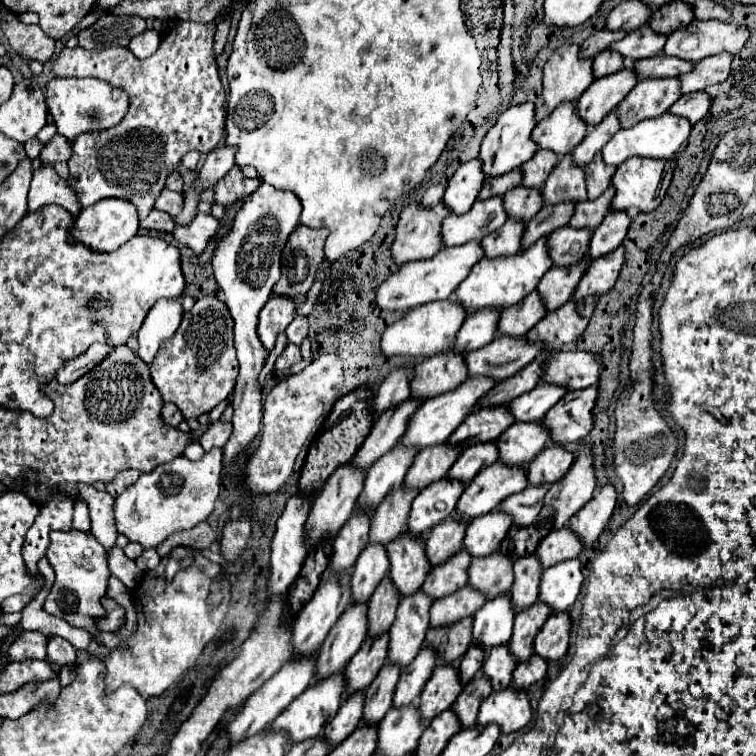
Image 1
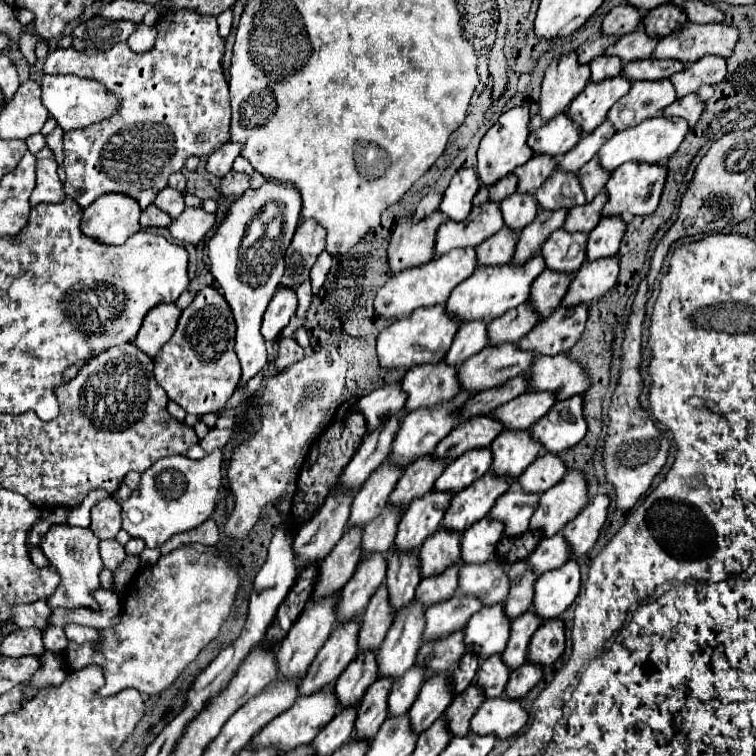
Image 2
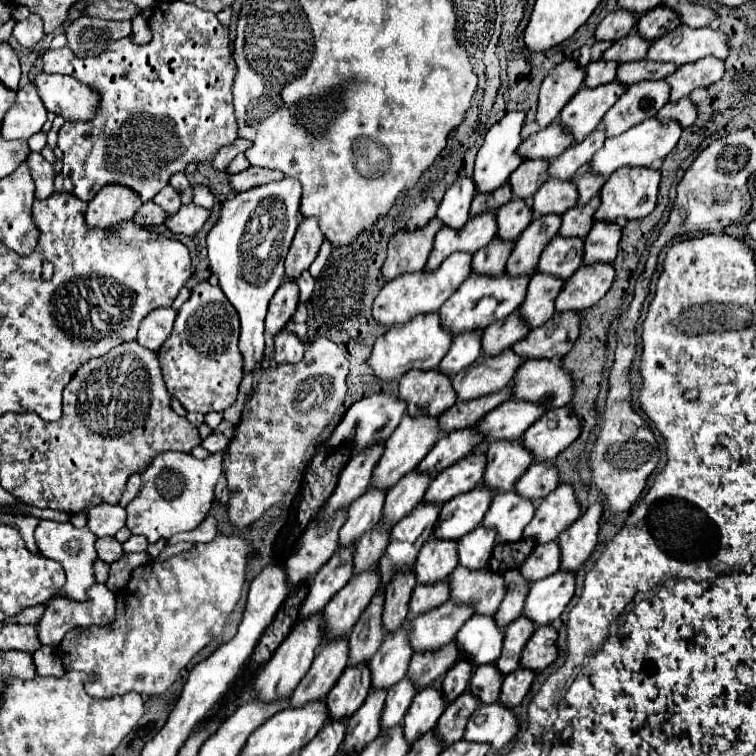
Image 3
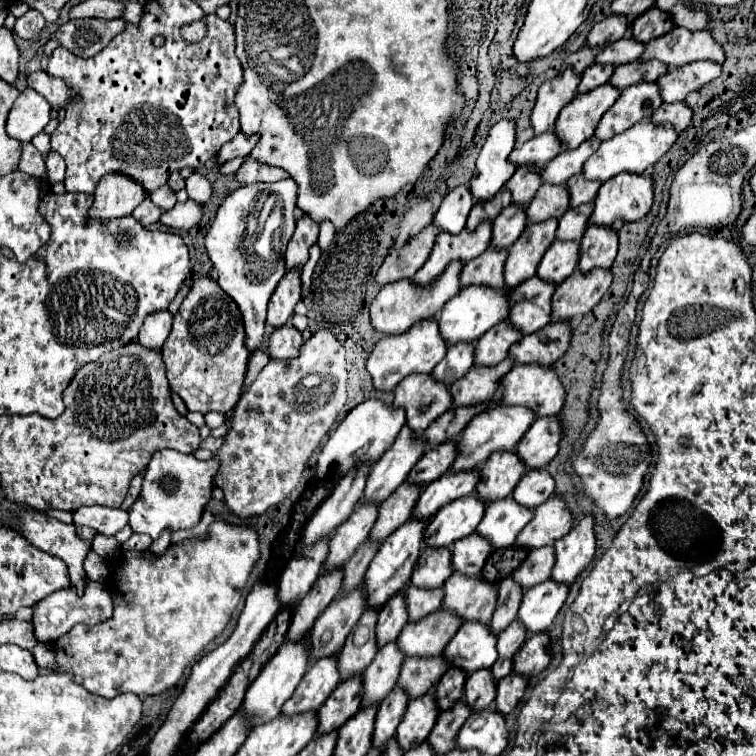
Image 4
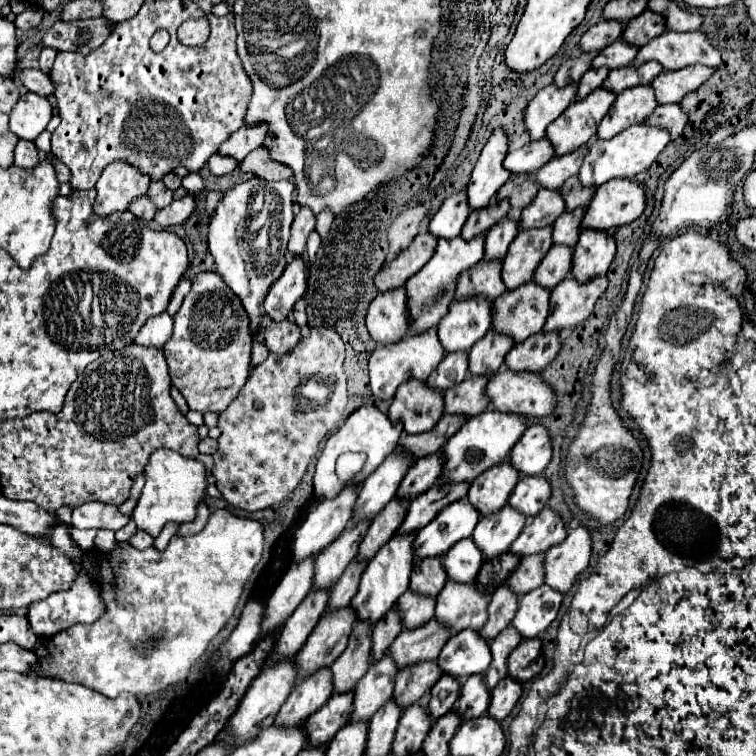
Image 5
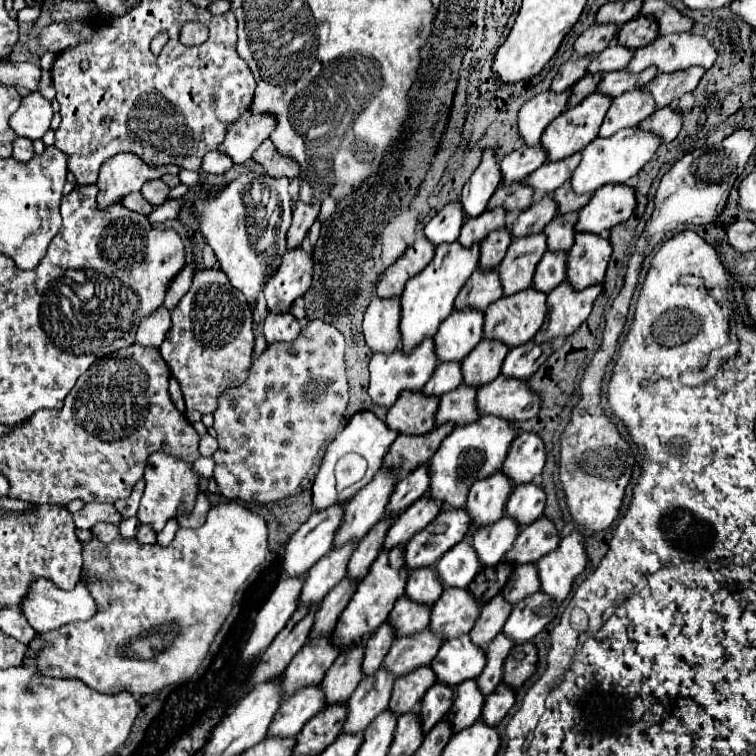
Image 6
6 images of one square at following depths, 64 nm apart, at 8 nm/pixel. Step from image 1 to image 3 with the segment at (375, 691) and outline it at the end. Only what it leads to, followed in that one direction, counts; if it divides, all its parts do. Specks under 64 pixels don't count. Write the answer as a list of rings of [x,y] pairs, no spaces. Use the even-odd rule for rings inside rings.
[[[386,690],[370,692],[368,698],[364,700],[364,704],[360,706],[360,710],[356,710],[356,714],[352,714],[352,718],[348,722],[348,732],[346,732],[346,738],[342,744],[342,752],[346,752],[346,754],[360,752],[360,750],[364,750],[364,746],[368,742],[372,742],[372,738],[376,738],[380,734],[384,698],[386,698]]]

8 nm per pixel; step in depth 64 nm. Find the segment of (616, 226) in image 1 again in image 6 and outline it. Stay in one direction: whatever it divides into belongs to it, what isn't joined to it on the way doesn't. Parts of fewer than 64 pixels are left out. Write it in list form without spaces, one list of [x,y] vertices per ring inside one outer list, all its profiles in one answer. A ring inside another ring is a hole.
[[[578,232],[568,252],[568,280],[576,290],[584,290],[604,280],[612,256],[610,240],[592,232]]]

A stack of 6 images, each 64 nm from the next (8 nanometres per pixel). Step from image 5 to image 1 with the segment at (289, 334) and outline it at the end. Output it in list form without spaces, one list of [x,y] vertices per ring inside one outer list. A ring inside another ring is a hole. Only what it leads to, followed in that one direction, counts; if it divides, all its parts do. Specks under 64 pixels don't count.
[[[290,342],[290,344],[286,346],[286,350],[284,350],[284,354],[276,360],[276,370],[278,370],[278,372],[286,372],[288,368],[292,368],[292,366],[294,366],[296,362],[300,362],[300,360],[302,360],[300,348]]]

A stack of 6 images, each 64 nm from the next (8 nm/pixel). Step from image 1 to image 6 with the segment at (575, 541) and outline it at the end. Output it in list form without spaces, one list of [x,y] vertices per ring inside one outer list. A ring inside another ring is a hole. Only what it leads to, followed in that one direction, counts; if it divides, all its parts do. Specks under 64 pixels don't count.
[[[534,564],[516,566],[516,570],[510,576],[512,576],[512,588],[506,592],[504,598],[512,604],[516,604],[516,602],[524,600],[526,596],[534,594],[536,590],[540,590],[540,578],[538,578],[538,570]]]

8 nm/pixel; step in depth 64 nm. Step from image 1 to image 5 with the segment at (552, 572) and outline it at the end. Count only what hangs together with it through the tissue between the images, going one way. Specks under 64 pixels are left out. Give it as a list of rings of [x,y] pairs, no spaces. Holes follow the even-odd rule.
[[[542,584],[540,588],[520,596],[518,612],[512,626],[522,634],[522,638],[534,638],[544,632],[556,618],[562,604],[562,592]]]

